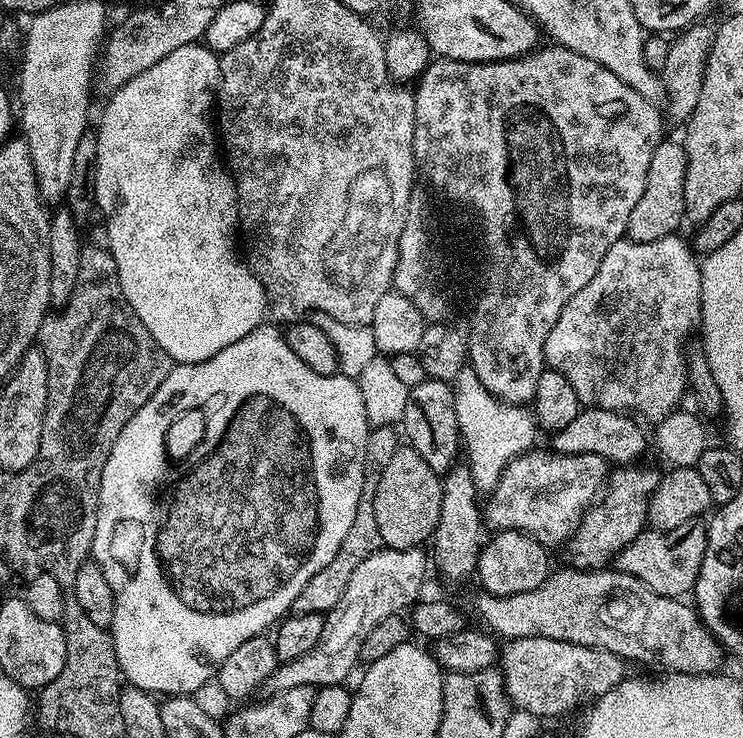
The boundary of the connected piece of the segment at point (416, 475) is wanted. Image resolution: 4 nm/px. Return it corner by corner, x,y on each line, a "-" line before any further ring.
402,444
383,470
374,496
374,518
377,519
383,545
390,549
412,549
425,545
437,528
443,488
441,475
431,470
416,450

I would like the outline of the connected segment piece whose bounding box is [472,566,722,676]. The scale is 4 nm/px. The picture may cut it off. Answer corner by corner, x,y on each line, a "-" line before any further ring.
565,566
561,572
549,574
542,586
522,594
492,596
481,591
472,608
505,641
558,638
558,642
601,648
621,656
625,662
656,663
660,670
669,673
703,676
717,671
722,648
691,603
658,594
625,572
608,571

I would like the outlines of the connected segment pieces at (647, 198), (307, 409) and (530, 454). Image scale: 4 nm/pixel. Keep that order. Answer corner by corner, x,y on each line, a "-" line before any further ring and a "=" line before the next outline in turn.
665,138
654,150
654,158
650,158
650,174
646,178
646,190
642,190
642,198
634,210
630,210
627,239
638,242
654,242
658,238
666,238
677,231
679,224
685,223
684,191
686,190
686,150
679,139
=
268,322
261,324
246,334
246,338
238,338
238,342
226,346
226,350
218,350
214,358
197,364
176,364
162,386
154,390
146,406
122,426
122,434
118,434
110,458
106,458
98,490
98,522
91,559
102,566
102,574
106,574
106,582
110,582
110,590
114,593
110,635
121,677
133,688
164,698
196,694
207,680
215,677
220,664
226,662
230,653
238,650
246,638
267,633
267,628
271,629
291,609
298,594
302,594
302,586
306,586
322,566
334,562
334,554
338,554
342,538
346,538
350,522
354,522
362,498
366,438
370,431
360,385
355,379
341,374
314,374
314,370
290,350
284,341
284,332
271,326
276,327
=
526,451
505,466
496,488
487,497
488,504
486,500
483,505
482,515
489,529
519,530
542,545
563,545
572,537
585,512
605,491
610,465
598,454
538,451

